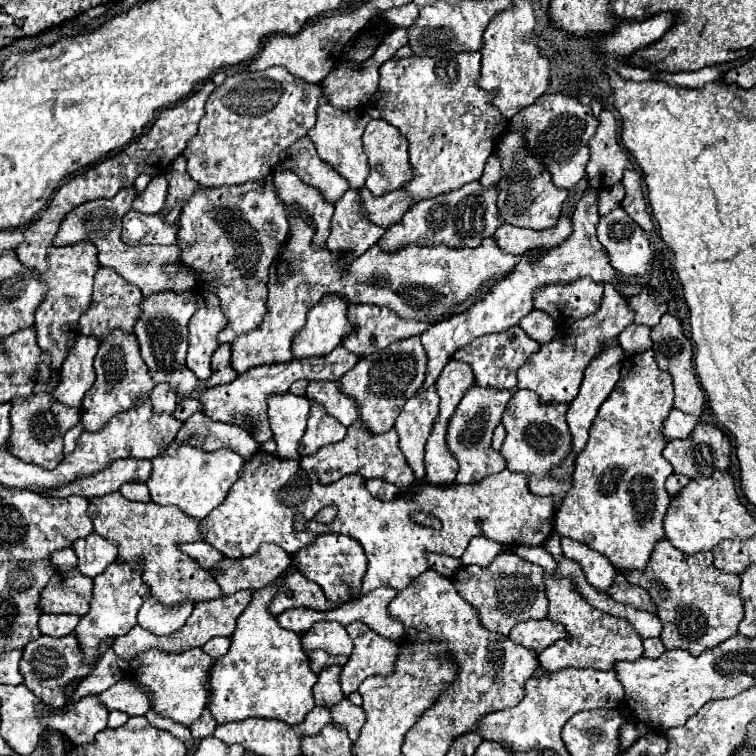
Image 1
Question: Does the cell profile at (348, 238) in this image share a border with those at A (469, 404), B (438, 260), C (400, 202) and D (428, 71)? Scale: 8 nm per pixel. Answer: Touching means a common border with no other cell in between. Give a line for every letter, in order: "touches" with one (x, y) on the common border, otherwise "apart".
A: apart
B: touches (351, 262)
C: touches (365, 216)
D: apart

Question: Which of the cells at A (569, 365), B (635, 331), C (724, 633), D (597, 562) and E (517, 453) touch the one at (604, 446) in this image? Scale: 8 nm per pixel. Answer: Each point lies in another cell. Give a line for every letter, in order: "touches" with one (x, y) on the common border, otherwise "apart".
A: apart
B: touches (638, 352)
C: touches (648, 561)
D: touches (594, 550)
E: touches (565, 494)

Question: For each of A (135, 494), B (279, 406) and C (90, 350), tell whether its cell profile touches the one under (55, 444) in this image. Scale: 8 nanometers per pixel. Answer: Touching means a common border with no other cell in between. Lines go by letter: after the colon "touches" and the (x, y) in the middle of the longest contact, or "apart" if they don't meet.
A: apart
B: apart
C: touches (62, 402)

